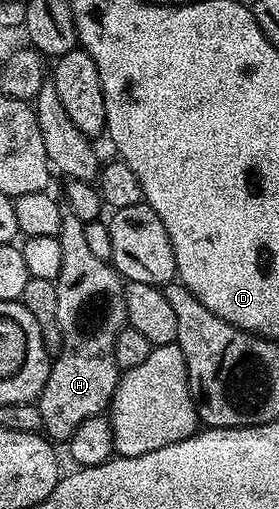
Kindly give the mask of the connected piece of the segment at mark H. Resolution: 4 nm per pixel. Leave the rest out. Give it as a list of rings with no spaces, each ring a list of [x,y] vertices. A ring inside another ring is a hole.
[[[63,212],[63,223],[56,237],[59,247],[63,247],[63,267],[59,267],[55,282],[61,349],[52,358],[47,383],[35,404],[43,415],[44,432],[54,442],[65,443],[83,422],[102,416],[110,408],[119,376],[115,363],[115,339],[127,325],[126,282],[110,262],[97,258],[88,249],[85,222],[73,213]]]

